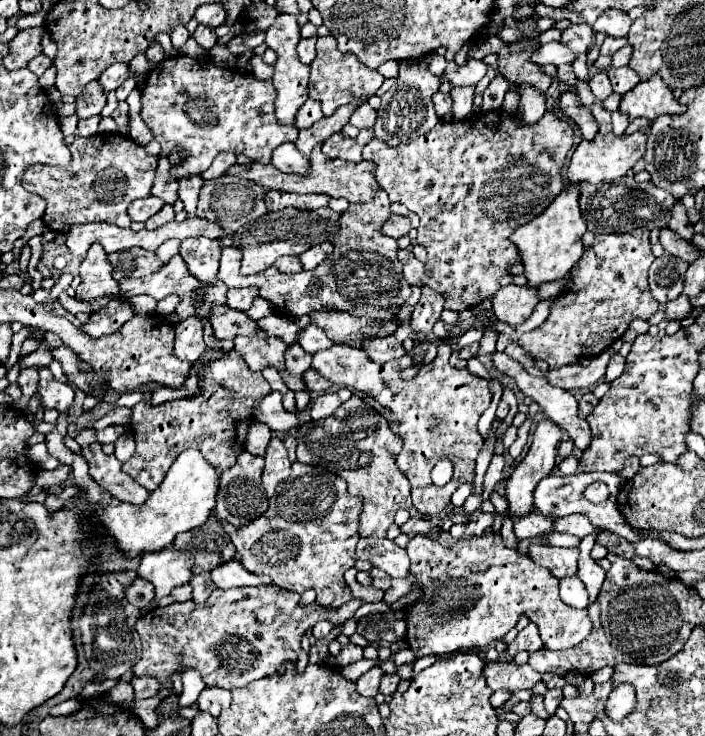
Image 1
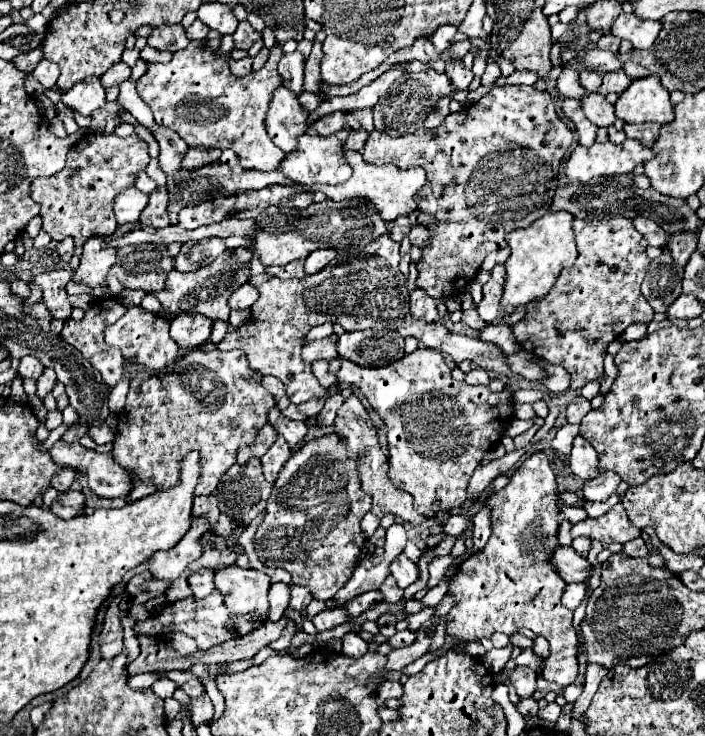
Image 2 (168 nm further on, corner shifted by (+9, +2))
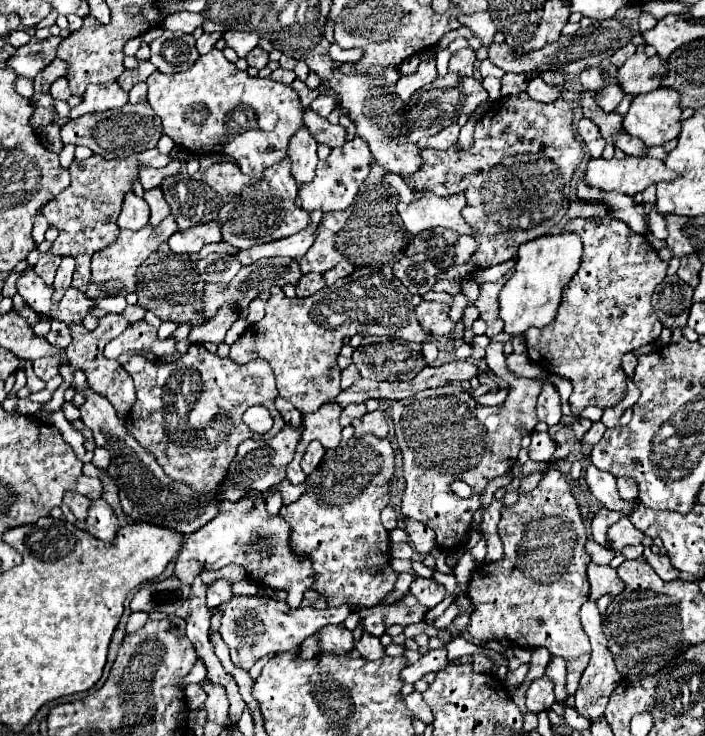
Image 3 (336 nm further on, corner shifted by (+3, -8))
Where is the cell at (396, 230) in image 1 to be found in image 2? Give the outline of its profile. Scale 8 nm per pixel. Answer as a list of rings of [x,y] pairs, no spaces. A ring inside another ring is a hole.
[[[402,216],[402,218],[398,218],[396,222],[390,224],[390,238],[392,238],[394,242],[400,242],[404,236],[408,236],[410,228],[412,228],[412,224],[410,224],[408,216]]]

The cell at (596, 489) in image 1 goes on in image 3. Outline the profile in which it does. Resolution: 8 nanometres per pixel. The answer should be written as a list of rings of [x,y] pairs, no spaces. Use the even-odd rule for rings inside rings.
[[[618,478],[618,494],[622,500],[636,500],[638,496],[638,488],[636,482],[632,478]]]

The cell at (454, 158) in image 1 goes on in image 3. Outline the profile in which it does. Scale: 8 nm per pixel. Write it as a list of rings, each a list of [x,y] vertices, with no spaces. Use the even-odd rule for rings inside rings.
[[[526,92],[518,96],[508,96],[492,102],[486,114],[476,122],[474,130],[474,146],[470,150],[460,150],[458,144],[450,146],[448,150],[436,150],[430,146],[422,146],[418,152],[422,160],[420,168],[404,178],[408,188],[428,190],[436,194],[458,194],[464,192],[466,206],[462,210],[462,218],[466,224],[476,232],[474,240],[478,250],[470,256],[468,262],[488,268],[490,264],[500,264],[510,260],[518,246],[544,236],[550,228],[562,220],[568,210],[568,196],[570,196],[570,178],[578,164],[584,158],[582,144],[574,138],[572,132],[572,106],[558,98],[556,102],[544,104],[530,98]]]

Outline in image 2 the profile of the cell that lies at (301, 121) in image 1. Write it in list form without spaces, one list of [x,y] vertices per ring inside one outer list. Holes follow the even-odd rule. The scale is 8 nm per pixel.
[[[304,92],[300,96],[300,104],[302,104],[302,108],[306,112],[314,112],[314,108],[318,108],[320,102],[322,102],[322,98],[320,96],[314,96],[314,92]]]

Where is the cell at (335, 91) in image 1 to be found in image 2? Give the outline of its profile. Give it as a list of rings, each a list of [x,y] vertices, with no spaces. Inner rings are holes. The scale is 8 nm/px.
[[[314,42],[312,46],[312,54],[306,62],[306,78],[304,78],[304,88],[308,92],[314,92],[318,96],[322,96],[322,92],[318,90],[318,84],[320,84],[320,60],[322,60],[322,44],[320,42]]]

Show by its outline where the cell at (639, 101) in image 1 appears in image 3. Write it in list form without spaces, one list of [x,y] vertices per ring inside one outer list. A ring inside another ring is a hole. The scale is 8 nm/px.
[[[656,88],[650,90],[646,94],[640,94],[632,100],[632,106],[628,110],[628,114],[624,116],[624,130],[630,136],[640,138],[646,146],[662,146],[664,142],[676,138],[680,134],[680,106],[678,106],[680,98],[676,94],[676,90],[672,88]]]

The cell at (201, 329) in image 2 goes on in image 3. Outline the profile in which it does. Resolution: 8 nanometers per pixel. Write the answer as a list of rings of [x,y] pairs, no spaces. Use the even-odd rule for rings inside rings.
[[[222,306],[220,312],[200,324],[200,326],[194,326],[186,338],[188,344],[206,344],[206,342],[212,342],[212,344],[220,344],[224,340],[224,334],[228,332],[228,328],[234,324],[234,320],[238,318],[236,312],[232,312],[232,306]]]

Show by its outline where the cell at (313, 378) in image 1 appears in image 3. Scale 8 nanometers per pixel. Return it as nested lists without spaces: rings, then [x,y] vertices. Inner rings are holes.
[[[350,364],[346,370],[342,370],[342,380],[340,380],[340,382],[342,382],[342,384],[340,384],[340,386],[342,386],[342,390],[344,390],[344,388],[350,388],[358,378],[360,378],[360,374],[358,374],[356,366],[352,366],[352,364]]]

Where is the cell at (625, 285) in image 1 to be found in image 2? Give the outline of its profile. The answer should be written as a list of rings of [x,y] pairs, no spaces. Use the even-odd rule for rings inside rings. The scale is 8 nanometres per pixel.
[[[628,218],[574,220],[574,232],[578,244],[574,266],[560,272],[548,296],[542,302],[534,302],[526,316],[512,326],[512,332],[532,356],[564,366],[572,376],[570,388],[580,390],[604,374],[608,344],[620,338],[630,324],[648,324],[654,318],[654,310],[640,292],[650,258],[640,244],[640,232]]]

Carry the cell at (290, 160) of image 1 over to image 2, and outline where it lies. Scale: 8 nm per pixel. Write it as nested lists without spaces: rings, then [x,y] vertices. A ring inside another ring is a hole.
[[[342,128],[342,132],[336,132],[334,136],[322,138],[322,136],[300,136],[298,138],[298,152],[292,152],[286,156],[286,160],[280,164],[280,170],[294,182],[304,186],[314,184],[342,184],[352,176],[352,168],[344,158],[344,144],[346,136],[350,134],[350,128]]]

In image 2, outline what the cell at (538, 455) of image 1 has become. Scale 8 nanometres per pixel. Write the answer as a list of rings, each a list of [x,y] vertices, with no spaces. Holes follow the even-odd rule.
[[[544,452],[532,454],[516,470],[510,484],[502,488],[500,492],[492,494],[488,500],[492,502],[490,508],[492,508],[494,530],[486,548],[468,556],[458,566],[458,572],[450,582],[448,594],[452,594],[458,604],[450,610],[448,616],[444,616],[444,620],[448,622],[448,634],[460,640],[480,640],[482,636],[490,638],[494,632],[504,632],[508,636],[516,634],[518,630],[518,568],[522,568],[522,584],[526,584],[526,588],[522,588],[522,592],[526,592],[526,600],[522,600],[522,624],[526,624],[526,628],[530,628],[538,636],[544,636],[550,642],[552,656],[544,664],[544,678],[560,686],[568,686],[576,680],[580,672],[580,666],[576,660],[578,636],[572,626],[572,612],[564,608],[560,602],[562,592],[566,590],[566,582],[558,576],[558,572],[554,572],[554,568],[550,568],[550,564],[546,564],[546,560],[550,560],[550,552],[558,548],[558,528],[560,528],[558,514],[562,508],[562,504],[558,504],[556,474],[546,454]]]

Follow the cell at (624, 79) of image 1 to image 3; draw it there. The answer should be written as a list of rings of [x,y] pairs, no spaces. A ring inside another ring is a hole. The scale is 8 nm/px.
[[[618,84],[604,86],[604,90],[596,92],[596,96],[594,96],[596,104],[598,104],[602,110],[606,110],[606,112],[612,112],[612,110],[622,102],[622,98],[624,98],[624,92],[620,90]]]

